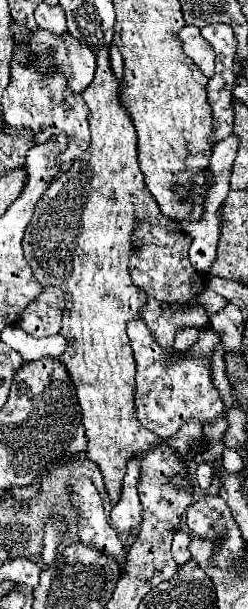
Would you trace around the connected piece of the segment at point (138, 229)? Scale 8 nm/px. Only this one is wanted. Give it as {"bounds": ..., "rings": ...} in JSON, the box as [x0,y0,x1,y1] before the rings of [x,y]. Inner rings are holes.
{"bounds":[129,223,209,353],"rings":[[[135,223],[131,243],[135,249],[129,257],[129,273],[133,285],[137,285],[137,289],[141,289],[147,295],[147,303],[143,305],[143,311],[139,315],[151,329],[155,341],[159,341],[159,347],[163,347],[165,353],[173,353],[173,337],[179,329],[185,327],[205,329],[209,325],[205,307],[197,303],[197,297],[205,291],[207,283],[205,277],[199,275],[195,267],[189,263],[187,255],[191,237],[161,225]]]}

